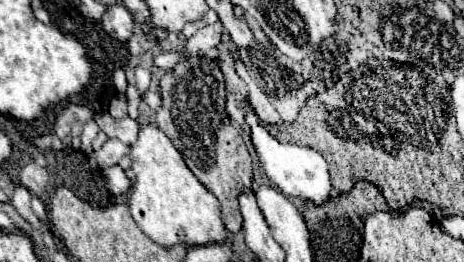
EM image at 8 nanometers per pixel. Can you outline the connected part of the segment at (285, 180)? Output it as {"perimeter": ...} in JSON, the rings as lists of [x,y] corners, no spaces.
{"perimeter":[[[243,106],[243,114],[247,124],[251,126],[251,142],[255,146],[255,152],[259,156],[259,162],[265,168],[267,178],[285,194],[285,196],[297,196],[301,200],[311,200],[313,204],[325,204],[329,200],[331,192],[331,180],[329,180],[329,168],[325,158],[313,150],[313,148],[303,148],[295,144],[283,144],[275,140],[261,124],[253,108]]]}

